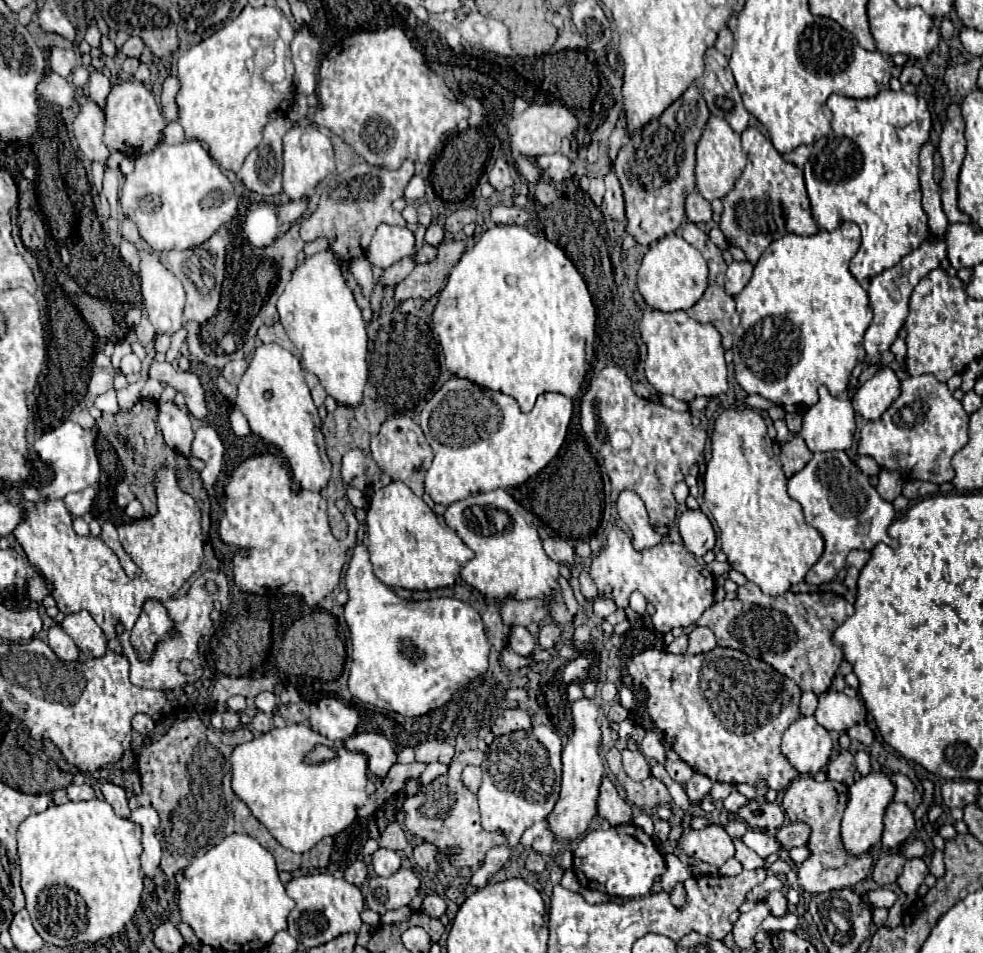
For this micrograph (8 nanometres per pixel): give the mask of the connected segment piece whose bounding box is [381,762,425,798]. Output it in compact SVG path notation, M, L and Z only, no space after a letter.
M413 762L409 766L405 766L405 764L393 764L391 770L389 770L389 774L381 780L381 786L383 786L381 798L389 798L391 794L399 792L409 778L419 780L419 776L421 776L423 770L425 770L425 764L421 764L421 762Z

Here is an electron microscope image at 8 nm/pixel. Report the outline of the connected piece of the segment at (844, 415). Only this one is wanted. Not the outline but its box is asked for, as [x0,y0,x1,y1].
[801,386,855,452]

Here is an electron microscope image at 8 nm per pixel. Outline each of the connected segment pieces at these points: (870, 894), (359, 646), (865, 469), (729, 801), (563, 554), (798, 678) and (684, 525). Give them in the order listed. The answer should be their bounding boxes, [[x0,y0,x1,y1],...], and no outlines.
[[865,886,897,908],[345,544,491,718],[857,456,881,476],[723,792,747,812],[543,536,573,564],[697,582,847,694],[679,510,715,558]]

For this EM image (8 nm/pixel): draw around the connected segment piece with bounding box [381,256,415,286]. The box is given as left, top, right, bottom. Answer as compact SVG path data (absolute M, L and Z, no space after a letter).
M413 256L403 258L403 260L395 262L391 268L383 270L383 274L381 274L381 282L387 284L387 286L395 286L395 284L399 284L399 282L401 282L413 268L415 268L415 260L413 260Z

